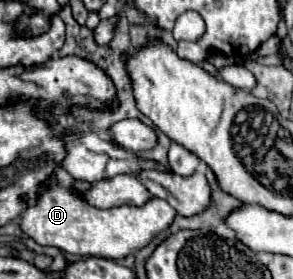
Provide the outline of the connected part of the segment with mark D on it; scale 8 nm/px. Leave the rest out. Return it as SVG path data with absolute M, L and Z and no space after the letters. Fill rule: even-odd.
M52 177L52 179L48 179L48 187L42 193L42 197L38 199L38 203L34 207L28 207L20 215L20 227L38 245L58 247L58 249L62 249L66 253L72 253L72 255L92 255L92 257L106 257L106 259L124 259L130 253L136 253L136 251L144 249L160 231L166 231L172 225L174 217L176 217L174 207L166 199L158 199L158 197L148 199L148 203L144 203L140 207L136 207L136 205L122 205L122 207L112 207L112 209L96 209L96 207L88 205L86 201L82 201L78 195L72 195L68 187L60 187L58 181Z

